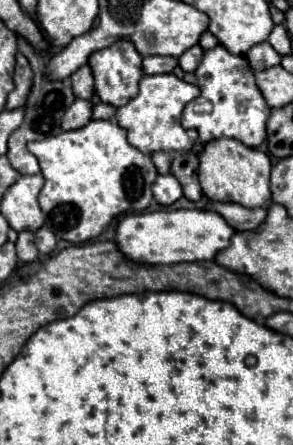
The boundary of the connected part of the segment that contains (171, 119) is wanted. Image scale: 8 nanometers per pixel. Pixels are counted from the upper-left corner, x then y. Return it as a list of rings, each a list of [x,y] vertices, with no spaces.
[[[146,74],[140,80],[138,96],[116,110],[116,120],[120,126],[124,126],[124,130],[128,130],[128,142],[132,142],[132,146],[136,146],[140,152],[188,152],[198,142],[198,134],[196,130],[184,130],[180,120],[184,106],[198,96],[200,88],[196,84],[188,84],[174,74]]]

